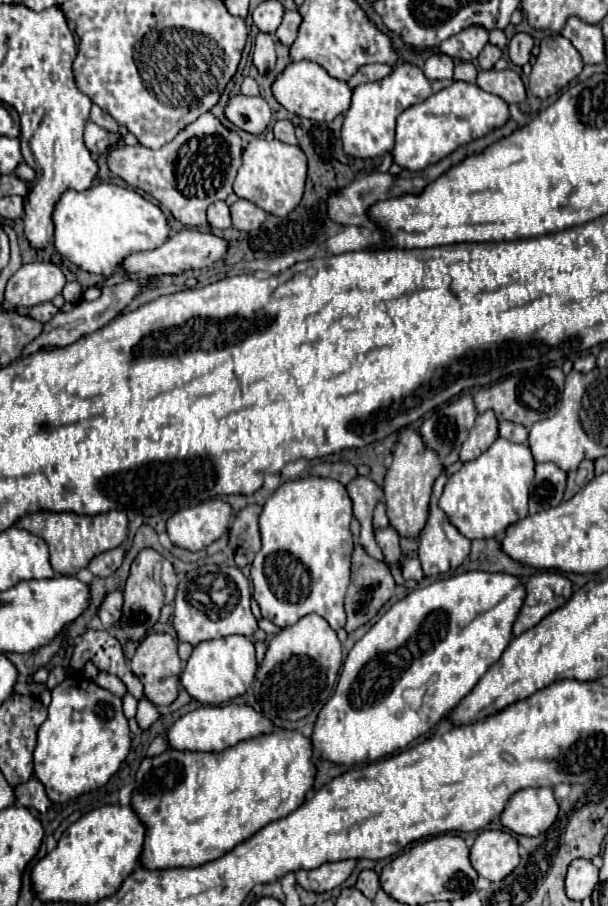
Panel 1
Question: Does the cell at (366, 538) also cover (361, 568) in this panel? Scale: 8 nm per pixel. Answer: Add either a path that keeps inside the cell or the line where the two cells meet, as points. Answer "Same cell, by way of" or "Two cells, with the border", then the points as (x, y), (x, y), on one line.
Two cells, with the border (357, 541), (361, 546), (364, 546), (366, 552), (368, 552), (370, 556), (375, 558), (375, 560), (379, 560), (379, 562), (384, 561)

